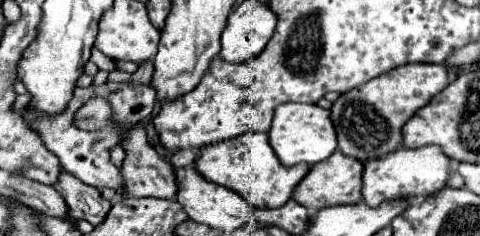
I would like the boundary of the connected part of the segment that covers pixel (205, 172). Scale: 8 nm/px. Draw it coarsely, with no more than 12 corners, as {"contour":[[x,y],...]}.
{"contour":[[268,134],[202,148],[196,168],[254,208],[278,208],[310,170]]}

